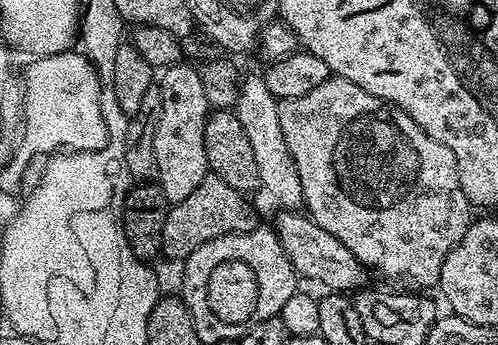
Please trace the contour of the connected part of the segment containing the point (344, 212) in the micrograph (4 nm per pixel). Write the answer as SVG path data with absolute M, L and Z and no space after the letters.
M336 76L329 77L326 82L319 84L319 88L307 92L307 96L295 96L295 100L278 101L277 107L279 125L283 128L283 140L287 140L291 160L295 160L295 168L299 172L299 184L303 184L304 209L308 217L312 218L315 224L319 224L319 228L331 232L331 236L335 236L335 240L339 240L339 244L350 250L370 271L378 270L385 278L402 278L403 281L410 282L413 285L410 287L413 288L436 287L441 280L443 260L447 260L451 248L459 244L471 221L469 215L471 203L459 184L455 152L439 144L439 140L431 140L431 136L427 136L427 132L423 132L423 128L419 128L419 124L415 124L415 120L411 120L407 112L398 110L396 106L390 106L382 98L371 96L371 92L359 88L359 84L351 84L351 80L343 80Z

